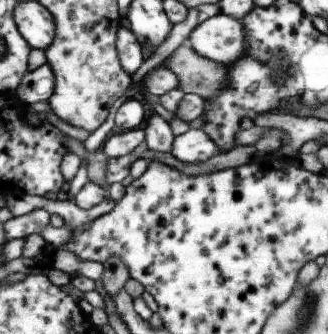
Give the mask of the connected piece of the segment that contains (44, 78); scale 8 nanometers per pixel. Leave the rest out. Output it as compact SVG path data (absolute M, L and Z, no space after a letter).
M47 62L37 71L29 72L24 77L21 87L17 91L17 96L23 103L33 105L41 101L50 101L56 92L57 76L55 69Z

